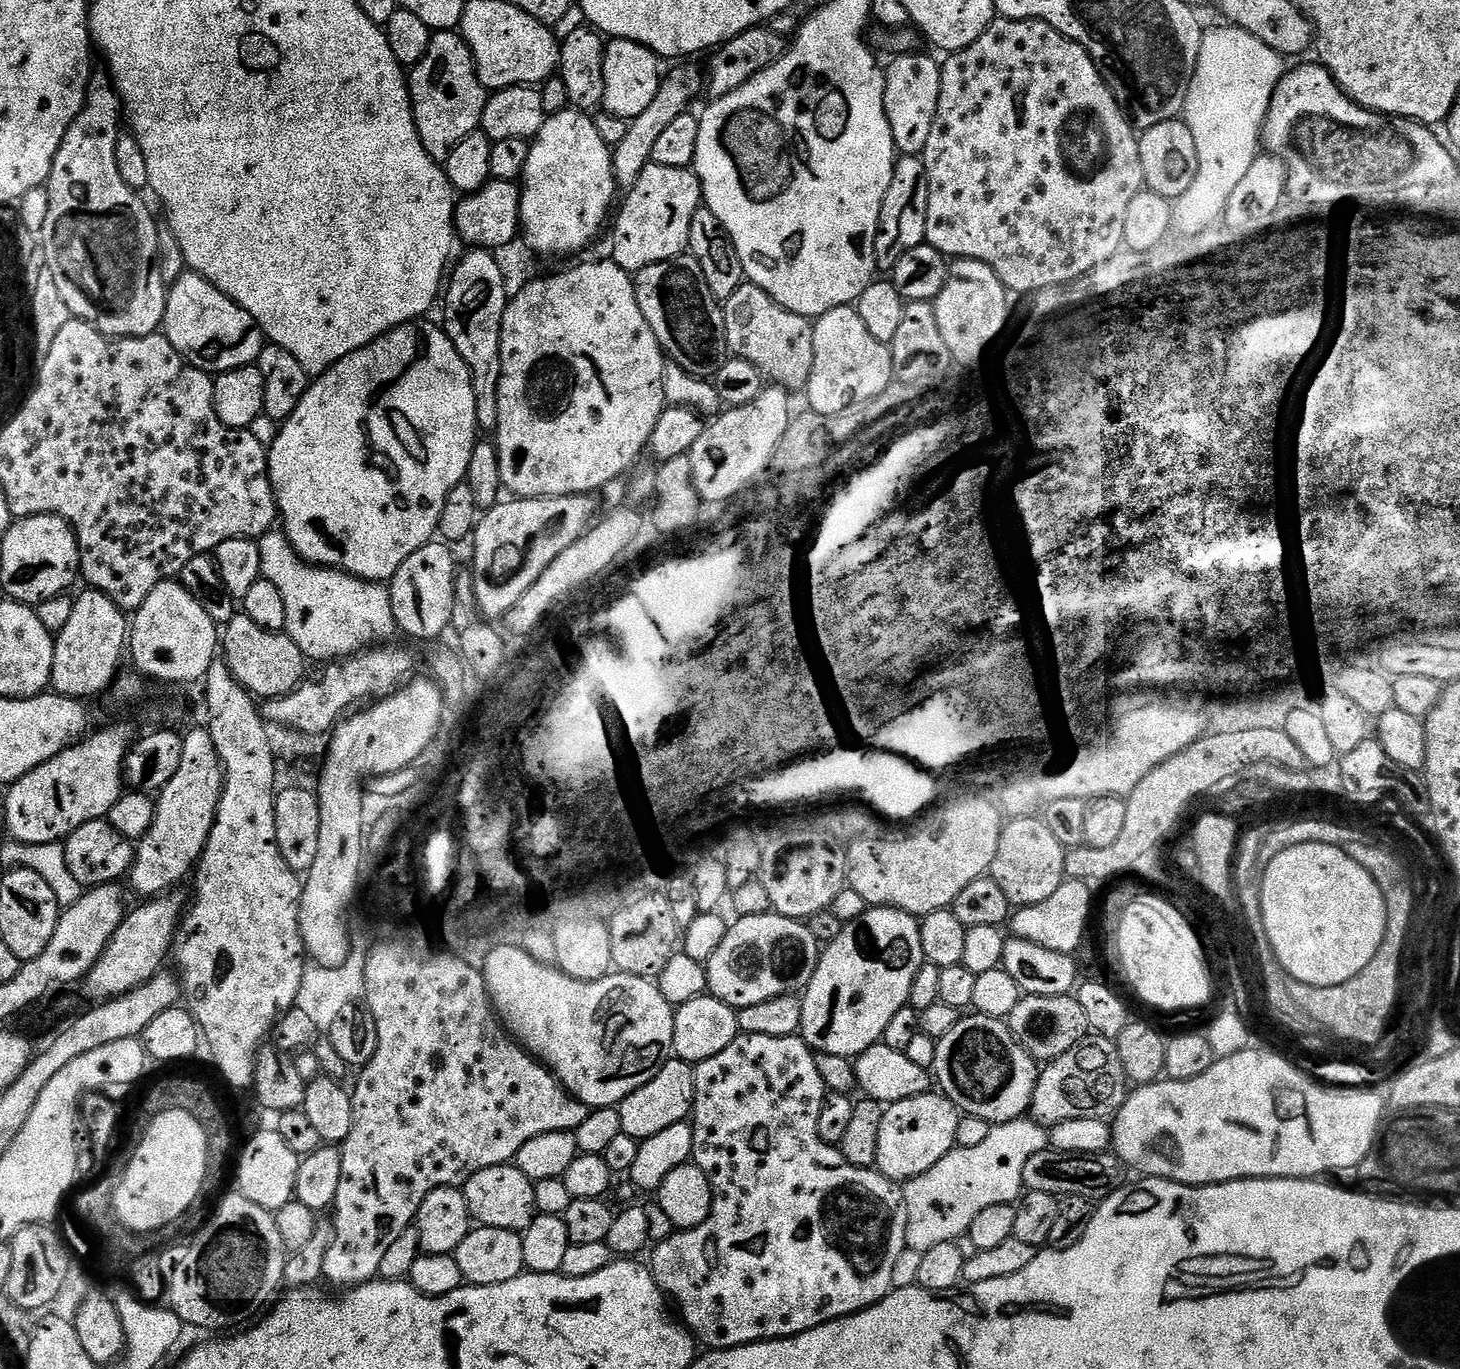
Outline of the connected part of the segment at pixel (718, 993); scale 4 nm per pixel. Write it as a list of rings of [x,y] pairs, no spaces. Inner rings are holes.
[[[774,911],[757,916],[740,916],[737,921],[729,927],[726,938],[722,938],[722,946],[718,946],[706,962],[708,992],[737,1010],[758,1006],[758,1002],[766,1002],[770,998],[803,993],[818,970],[822,951],[822,944],[814,938],[807,923],[779,916]]]

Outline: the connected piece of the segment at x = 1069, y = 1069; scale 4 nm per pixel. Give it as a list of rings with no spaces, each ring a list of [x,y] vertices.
[[[1089,1034],[1078,1046],[1066,1050],[1058,1058],[1047,1061],[1039,1069],[1032,1095],[1031,1119],[1051,1126],[1074,1118],[1108,1120],[1119,1112],[1130,1091],[1130,1081],[1122,1070],[1115,1040]]]

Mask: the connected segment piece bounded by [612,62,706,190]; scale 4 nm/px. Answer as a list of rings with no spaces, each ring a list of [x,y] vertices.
[[[684,62],[681,68],[676,68],[672,73],[665,75],[658,86],[658,95],[655,96],[654,102],[650,102],[650,106],[646,110],[642,110],[642,114],[638,114],[638,118],[634,118],[629,123],[626,130],[626,138],[622,138],[622,142],[614,145],[612,154],[612,165],[614,166],[614,174],[616,175],[616,183],[621,189],[627,190],[634,186],[634,182],[638,182],[638,174],[642,174],[645,166],[652,163],[652,155],[654,154],[654,142],[658,142],[658,137],[666,131],[666,126],[670,126],[670,122],[674,122],[674,118],[678,118],[684,112],[689,111],[690,106],[699,98],[700,92],[705,91],[706,76],[703,71],[700,72],[692,65],[692,62]]]

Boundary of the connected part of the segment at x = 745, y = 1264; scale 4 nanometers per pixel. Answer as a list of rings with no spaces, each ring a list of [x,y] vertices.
[[[741,1034],[734,1038],[734,1042],[730,1042],[730,1046],[726,1046],[726,1050],[722,1050],[722,1054],[714,1054],[714,1058],[706,1058],[695,1065],[696,1101],[690,1117],[692,1129],[696,1134],[692,1160],[710,1182],[712,1209],[706,1222],[702,1222],[697,1228],[673,1231],[667,1238],[659,1241],[655,1245],[656,1249],[651,1249],[653,1252],[650,1267],[652,1276],[664,1291],[665,1297],[671,1298],[674,1304],[676,1299],[684,1327],[705,1349],[737,1348],[757,1344],[763,1340],[781,1340],[787,1336],[797,1336],[806,1330],[814,1330],[814,1326],[822,1326],[831,1320],[853,1316],[856,1312],[866,1310],[882,1298],[886,1298],[893,1289],[894,1266],[908,1247],[908,1215],[904,1205],[904,1193],[897,1181],[888,1180],[872,1168],[854,1166],[841,1154],[837,1145],[822,1142],[818,1134],[818,1114],[822,1114],[826,1089],[822,1082],[822,1074],[818,1074],[816,1058],[817,1053],[809,1048],[807,1039],[799,1035],[770,1038],[766,1034]]]

